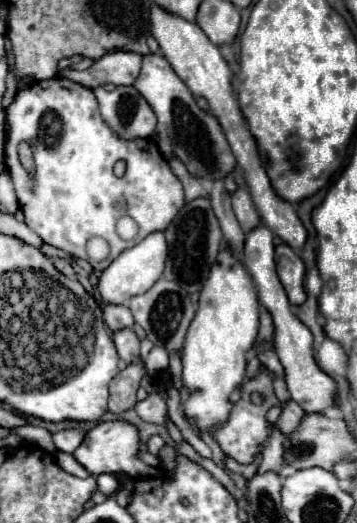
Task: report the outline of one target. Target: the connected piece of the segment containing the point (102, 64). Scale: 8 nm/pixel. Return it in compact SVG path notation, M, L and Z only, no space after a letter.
M115 50L95 60L89 70L79 72L73 68L65 68L65 70L59 70L59 76L69 78L93 90L109 82L115 86L131 86L139 76L139 70L141 70L141 54Z

